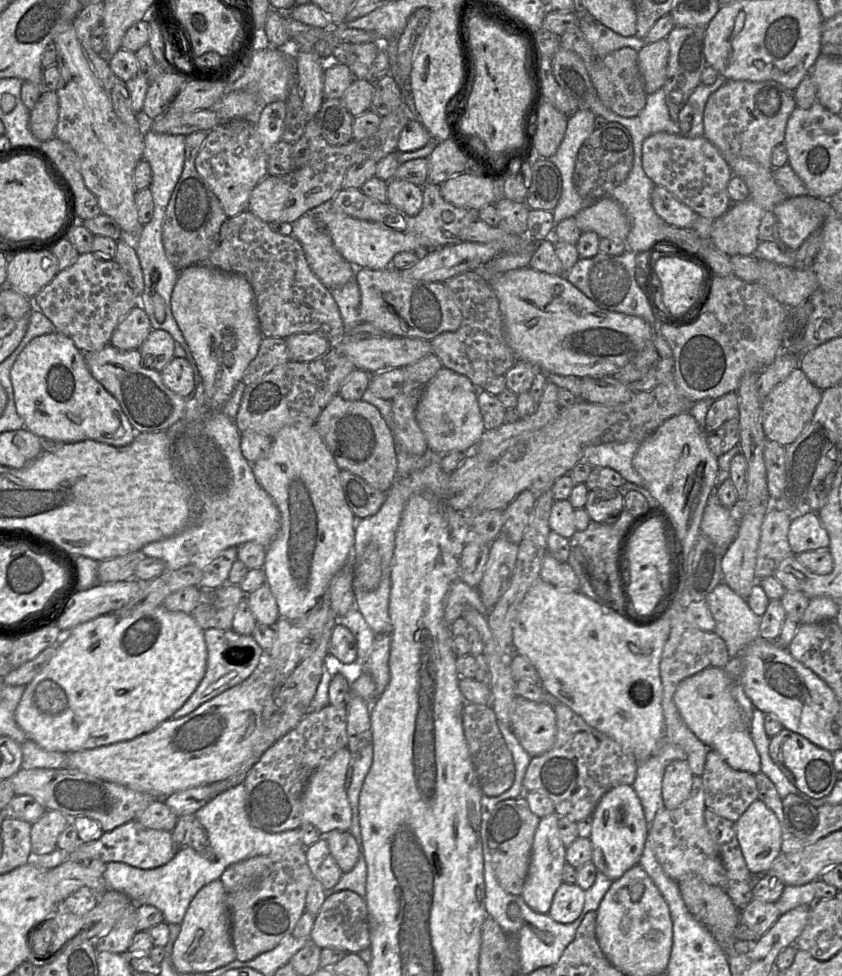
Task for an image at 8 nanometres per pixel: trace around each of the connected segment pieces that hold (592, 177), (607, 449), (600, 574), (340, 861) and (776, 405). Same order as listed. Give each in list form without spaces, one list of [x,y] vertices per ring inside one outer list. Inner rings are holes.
[[[607,122],[595,129],[581,146],[573,174],[574,187],[584,201],[597,202],[610,196],[610,192],[627,179],[633,160],[633,141],[628,129],[618,122]]]
[[[642,441],[611,442],[590,446],[586,449],[584,460],[593,468],[609,467],[617,471],[626,482],[644,487],[644,480],[632,466],[632,459]]]
[[[622,510],[616,517],[604,522],[590,521],[584,531],[576,531],[569,539],[568,563],[579,580],[579,591],[589,599],[620,613],[621,594],[618,587],[615,559],[617,545],[632,515]]]
[[[334,830],[322,836],[325,837],[330,854],[341,872],[350,872],[358,861],[359,849],[349,830]]]
[[[797,367],[778,383],[761,402],[761,423],[767,440],[783,446],[791,444],[813,416],[821,399],[821,390]]]

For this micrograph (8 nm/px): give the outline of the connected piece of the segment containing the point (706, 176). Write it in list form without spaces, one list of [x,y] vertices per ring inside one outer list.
[[[657,132],[642,145],[642,168],[656,186],[661,186],[699,217],[715,219],[732,205],[727,185],[733,173],[719,150],[704,136],[687,137]]]

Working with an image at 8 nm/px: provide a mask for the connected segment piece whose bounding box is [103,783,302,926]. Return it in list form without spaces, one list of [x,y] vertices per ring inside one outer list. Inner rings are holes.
[[[241,783],[217,795],[205,806],[198,809],[194,814],[201,826],[197,828],[198,831],[196,833],[192,832],[192,840],[190,833],[189,846],[181,848],[170,862],[161,867],[139,869],[120,862],[107,863],[103,874],[107,888],[126,894],[133,905],[151,905],[156,907],[163,913],[165,923],[180,926],[195,895],[205,885],[220,879],[223,872],[230,865],[259,855],[275,854],[285,847],[302,843],[301,831],[299,829],[268,833],[253,826],[246,811],[245,797],[245,785]]]

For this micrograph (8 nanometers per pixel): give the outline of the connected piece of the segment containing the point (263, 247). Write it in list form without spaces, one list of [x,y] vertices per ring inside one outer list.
[[[248,210],[228,218],[221,225],[216,248],[205,263],[197,264],[206,264],[225,273],[238,274],[247,279],[255,295],[256,313],[263,338],[287,338],[296,333],[318,333],[334,343],[346,334],[346,327],[331,289],[313,273],[298,240],[292,235],[284,236],[275,232],[269,223]]]

